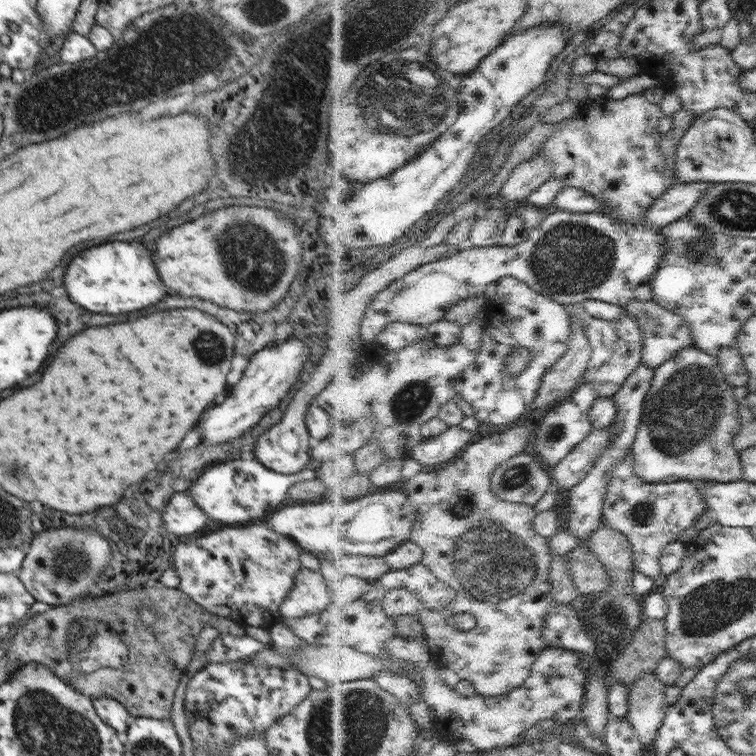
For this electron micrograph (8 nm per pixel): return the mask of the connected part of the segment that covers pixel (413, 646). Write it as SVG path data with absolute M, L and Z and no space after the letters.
M426 634L418 639L406 639L401 635L390 640L387 649L396 660L426 665L432 660L430 639Z

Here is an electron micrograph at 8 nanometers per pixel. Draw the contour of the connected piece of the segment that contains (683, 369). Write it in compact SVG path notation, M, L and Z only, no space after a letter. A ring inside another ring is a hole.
M687 346L683 348L683 351L678 352L676 356L673 356L667 363L662 364L656 370L656 376L654 384L650 389L647 401L646 401L646 413L644 422L642 423L638 440L633 446L633 453L635 454L635 467L636 472L646 481L652 483L675 483L679 480L688 479L691 481L698 480L710 480L720 482L738 482L744 480L744 463L740 450L736 448L734 444L735 436L738 434L740 428L742 428L742 419L740 419L740 401L737 397L737 387L731 383L726 376L724 369L719 363L719 358L704 352L701 348L696 346Z

